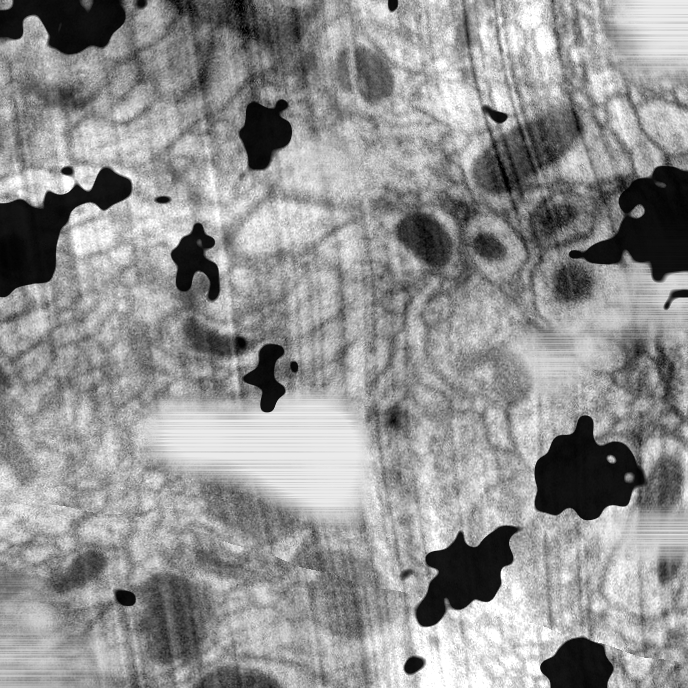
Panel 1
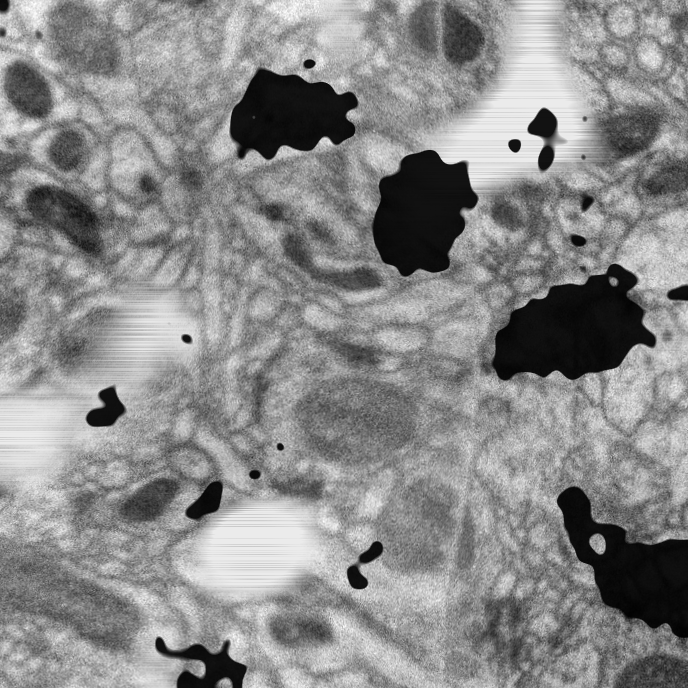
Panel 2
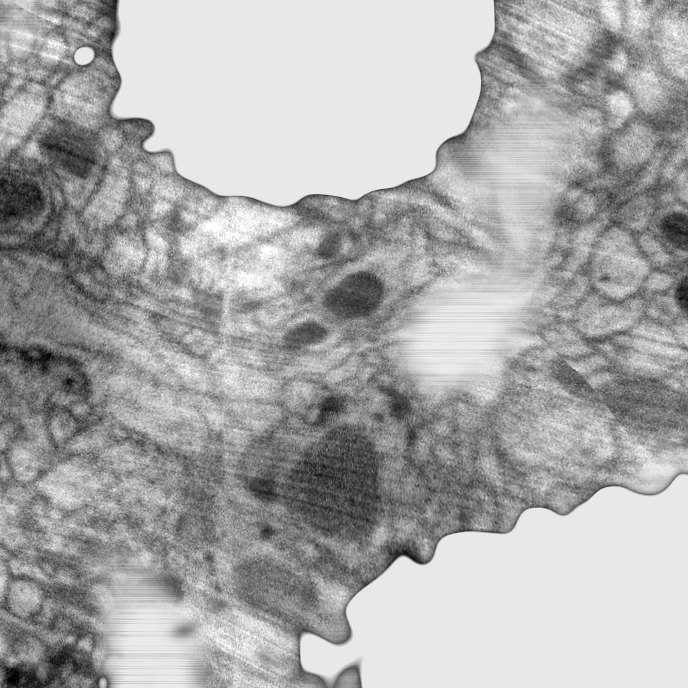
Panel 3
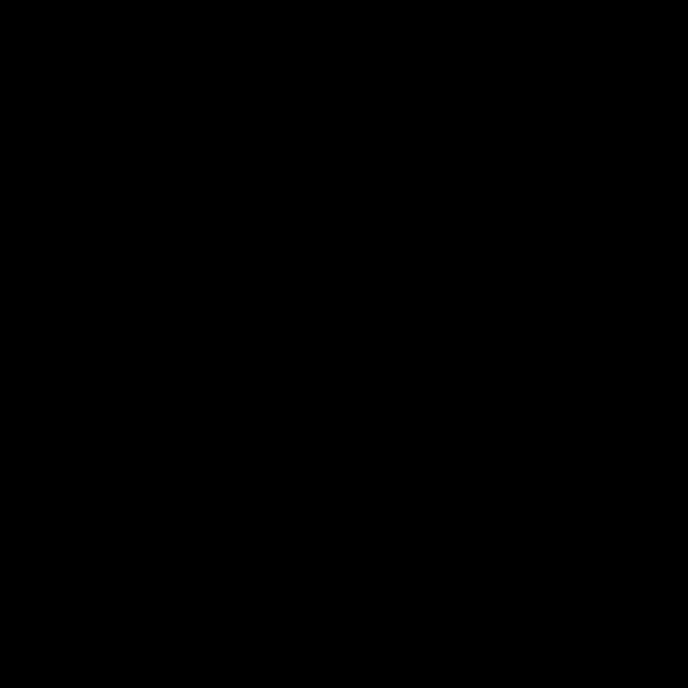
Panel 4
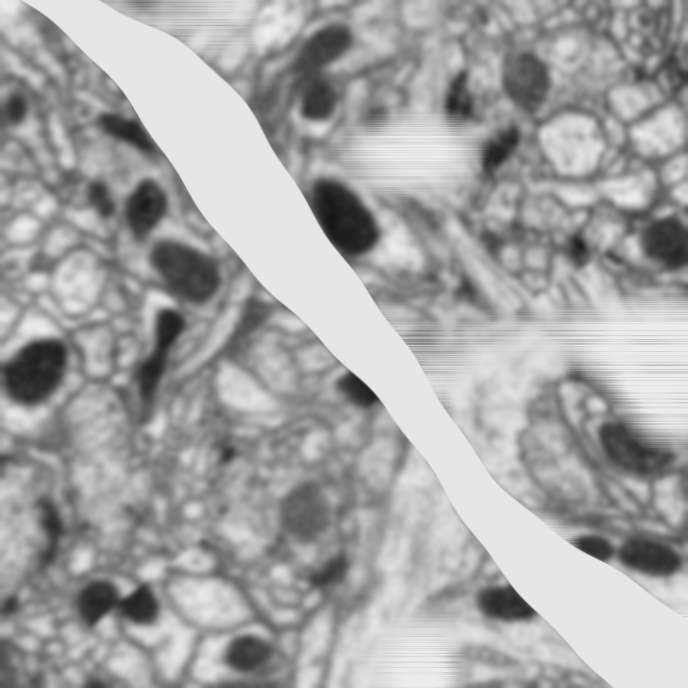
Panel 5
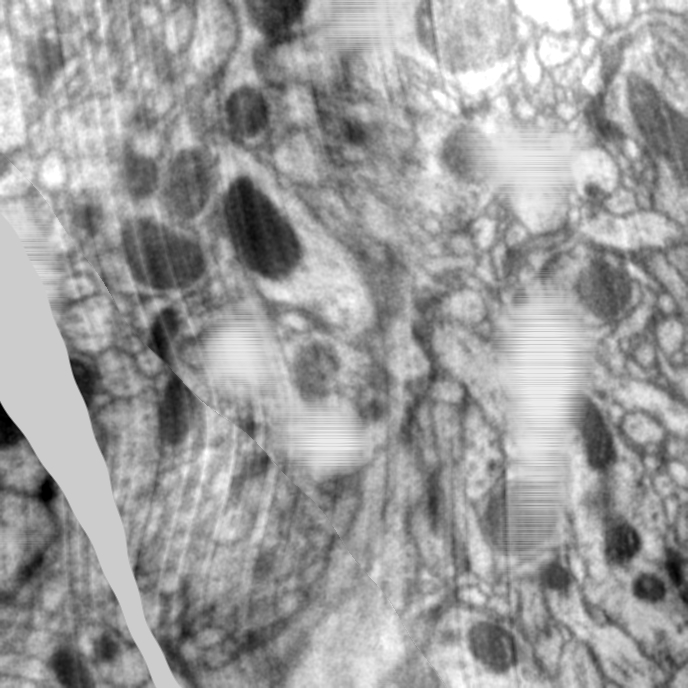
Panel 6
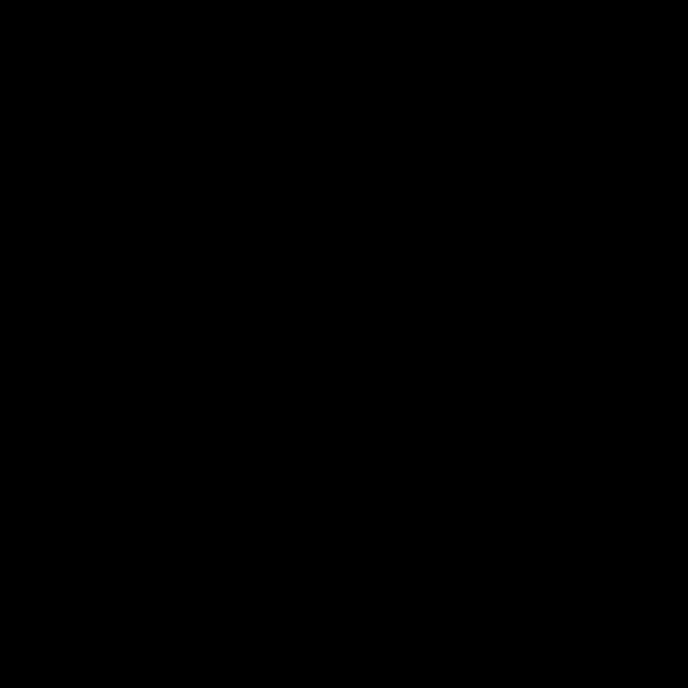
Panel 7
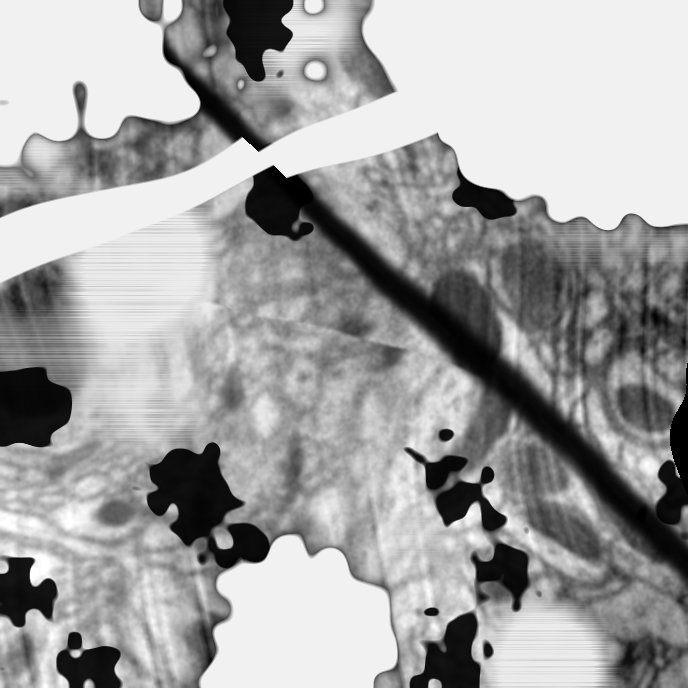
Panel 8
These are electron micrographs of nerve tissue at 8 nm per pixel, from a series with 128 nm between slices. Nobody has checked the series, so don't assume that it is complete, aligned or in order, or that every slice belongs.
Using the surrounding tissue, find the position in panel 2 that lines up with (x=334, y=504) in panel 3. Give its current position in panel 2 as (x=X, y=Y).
(x=363, y=438)

